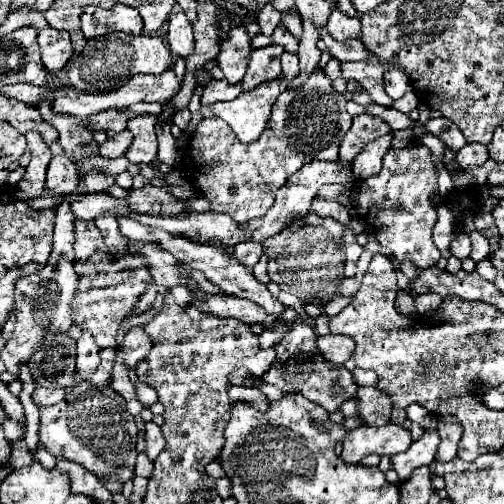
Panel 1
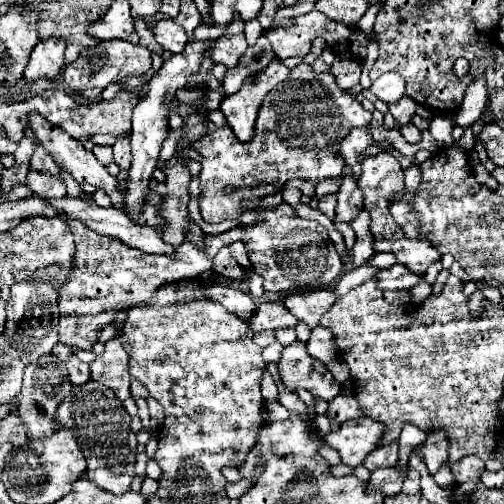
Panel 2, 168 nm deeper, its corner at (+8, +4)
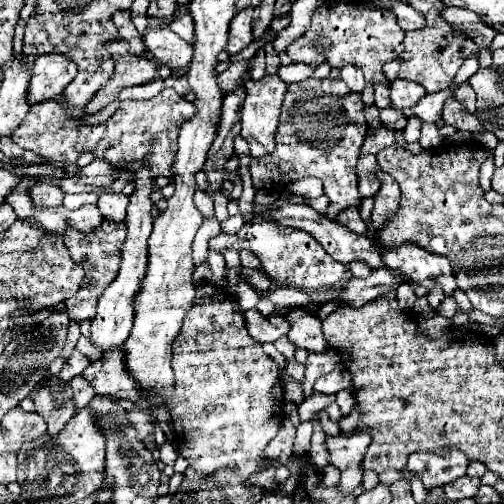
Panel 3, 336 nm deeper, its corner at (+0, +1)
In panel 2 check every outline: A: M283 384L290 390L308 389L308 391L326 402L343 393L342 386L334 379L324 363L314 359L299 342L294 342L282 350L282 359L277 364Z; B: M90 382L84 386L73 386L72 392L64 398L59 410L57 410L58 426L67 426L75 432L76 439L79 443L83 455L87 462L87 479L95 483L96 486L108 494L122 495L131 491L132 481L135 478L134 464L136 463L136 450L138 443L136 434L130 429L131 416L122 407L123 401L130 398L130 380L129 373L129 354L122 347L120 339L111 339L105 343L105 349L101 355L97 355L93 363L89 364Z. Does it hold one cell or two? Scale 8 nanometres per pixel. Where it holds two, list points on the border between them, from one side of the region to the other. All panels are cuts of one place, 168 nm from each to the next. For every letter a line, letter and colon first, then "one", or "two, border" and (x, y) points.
A: one
B: two, border (91, 380), (107, 386), (122, 401)

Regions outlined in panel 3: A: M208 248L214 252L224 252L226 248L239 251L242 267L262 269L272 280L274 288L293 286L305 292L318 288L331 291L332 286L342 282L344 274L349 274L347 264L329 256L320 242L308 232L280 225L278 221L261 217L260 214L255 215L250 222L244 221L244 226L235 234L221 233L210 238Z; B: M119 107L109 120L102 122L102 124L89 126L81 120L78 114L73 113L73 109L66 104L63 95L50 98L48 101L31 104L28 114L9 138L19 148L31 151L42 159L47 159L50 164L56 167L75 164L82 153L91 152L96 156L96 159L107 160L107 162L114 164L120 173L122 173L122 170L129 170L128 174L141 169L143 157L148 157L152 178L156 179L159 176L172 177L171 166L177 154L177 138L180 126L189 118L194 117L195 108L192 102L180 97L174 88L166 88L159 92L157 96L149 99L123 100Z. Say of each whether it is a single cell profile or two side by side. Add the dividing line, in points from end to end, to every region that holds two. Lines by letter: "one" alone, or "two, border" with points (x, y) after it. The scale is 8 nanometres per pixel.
A: two, border (238, 250), (242, 248), (249, 249), (257, 257), (261, 268)
B: one

